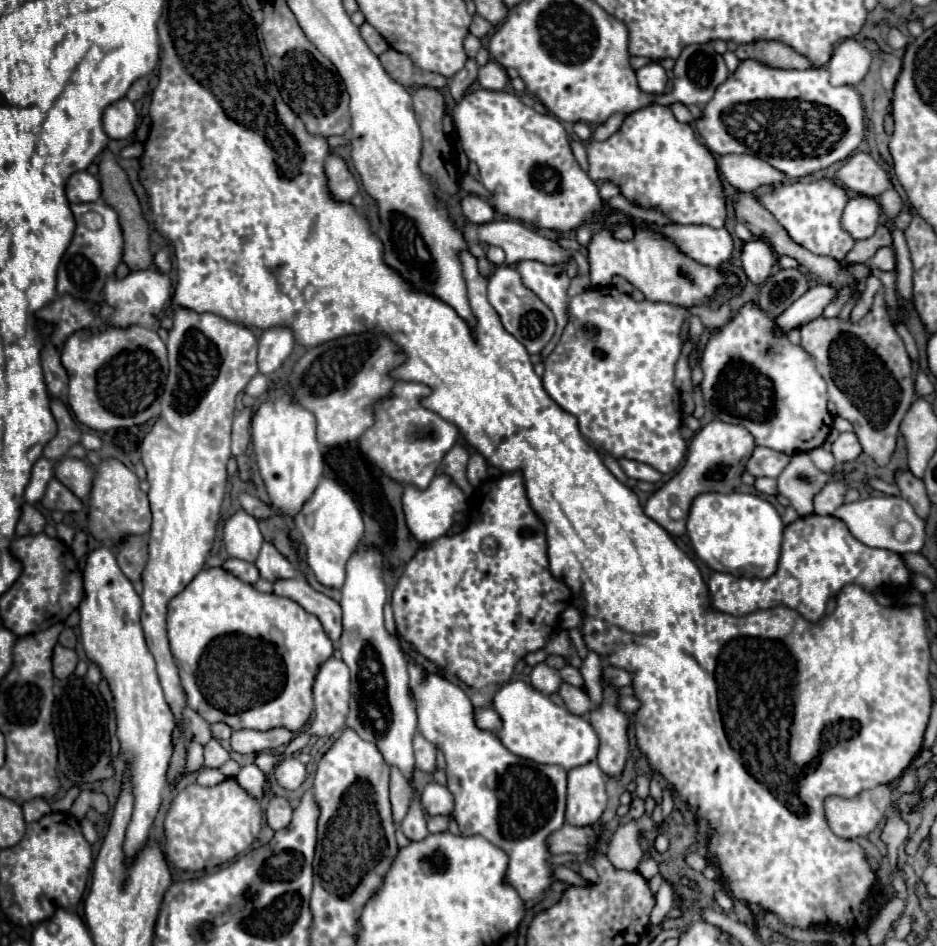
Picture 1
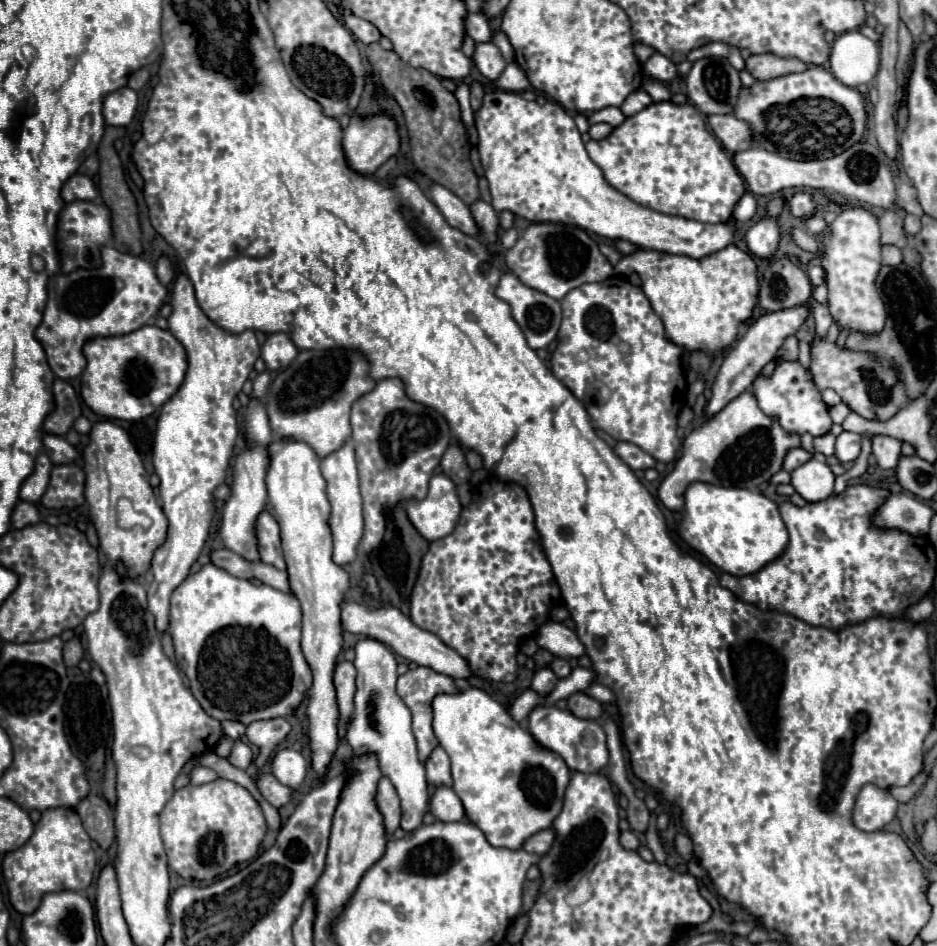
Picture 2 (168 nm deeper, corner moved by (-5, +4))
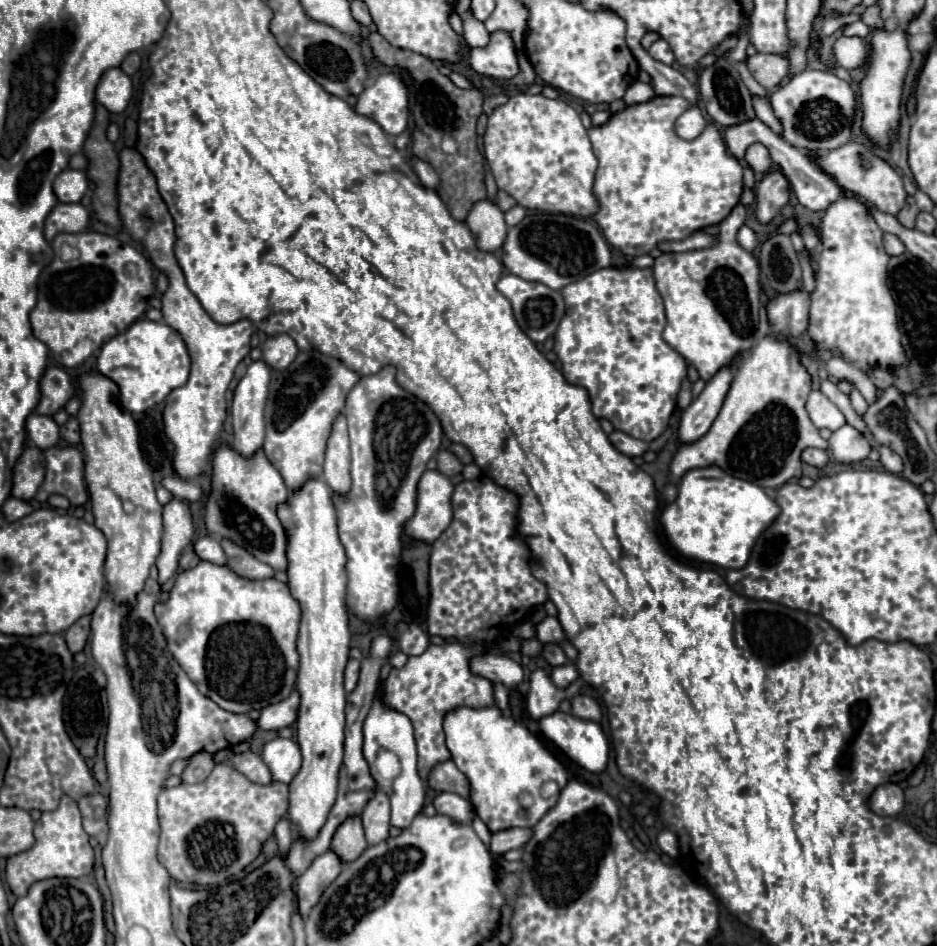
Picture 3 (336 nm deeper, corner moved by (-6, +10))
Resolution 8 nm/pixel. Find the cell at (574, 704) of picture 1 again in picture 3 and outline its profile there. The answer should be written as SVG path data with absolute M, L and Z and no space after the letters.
M578 694L578 696L572 698L572 714L574 714L576 718L586 718L586 720L600 722L600 718L602 718L602 708L600 708L600 704L598 704L592 696Z

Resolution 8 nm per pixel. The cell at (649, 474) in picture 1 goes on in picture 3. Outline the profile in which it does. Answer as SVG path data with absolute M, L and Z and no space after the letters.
M612 432L608 438L616 446L616 450L620 450L622 454L626 454L630 458L642 456L648 450L648 444L646 442L642 442L638 438L632 438L630 434L624 434L624 432Z

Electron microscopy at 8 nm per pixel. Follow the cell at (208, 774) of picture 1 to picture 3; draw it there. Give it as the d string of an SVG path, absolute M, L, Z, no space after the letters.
M194 754L192 756L192 762L186 766L184 774L182 774L182 782L190 782L190 784L196 784L196 782L204 782L210 772L214 770L214 760L210 754Z

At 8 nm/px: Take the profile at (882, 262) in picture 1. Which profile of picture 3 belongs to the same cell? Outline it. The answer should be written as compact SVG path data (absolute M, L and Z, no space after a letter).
M884 234L884 248L886 248L888 256L898 256L906 250L906 246L902 246L900 238L894 234Z

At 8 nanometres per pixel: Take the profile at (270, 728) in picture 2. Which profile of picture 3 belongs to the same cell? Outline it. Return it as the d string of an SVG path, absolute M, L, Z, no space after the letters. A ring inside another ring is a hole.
M294 692L290 698L282 700L278 704L266 706L260 714L262 718L258 720L258 726L262 724L260 726L262 730L280 730L280 728L294 724L296 716L298 716L298 702L300 702L300 696L298 696L298 692ZM262 720L266 720L266 722L262 722Z

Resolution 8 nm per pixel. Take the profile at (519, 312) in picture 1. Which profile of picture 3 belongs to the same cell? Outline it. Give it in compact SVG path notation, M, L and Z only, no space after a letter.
M504 274L498 280L496 288L510 300L516 322L528 334L530 340L544 342L548 336L554 336L558 322L562 320L562 314L564 314L564 298L560 296L558 290L552 290L540 282L526 282L514 274Z

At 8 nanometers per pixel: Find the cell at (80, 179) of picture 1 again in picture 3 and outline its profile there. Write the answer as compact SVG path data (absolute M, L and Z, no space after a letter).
M64 170L54 180L58 202L80 202L88 188L88 176L82 170Z

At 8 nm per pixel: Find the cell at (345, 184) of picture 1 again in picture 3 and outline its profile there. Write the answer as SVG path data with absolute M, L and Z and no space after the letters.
M382 74L358 96L354 110L374 120L388 136L398 136L408 126L408 90L396 74Z

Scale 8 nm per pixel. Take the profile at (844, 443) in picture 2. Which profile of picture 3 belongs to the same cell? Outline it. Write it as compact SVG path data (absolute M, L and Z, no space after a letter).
M844 424L830 436L830 450L838 462L850 464L850 462L860 462L868 458L872 448L856 428L852 428L850 424Z

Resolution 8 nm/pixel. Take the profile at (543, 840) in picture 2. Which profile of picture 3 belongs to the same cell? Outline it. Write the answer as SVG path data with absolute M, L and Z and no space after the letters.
M508 828L498 834L492 834L490 848L496 854L504 854L506 850L522 848L532 838L532 828Z

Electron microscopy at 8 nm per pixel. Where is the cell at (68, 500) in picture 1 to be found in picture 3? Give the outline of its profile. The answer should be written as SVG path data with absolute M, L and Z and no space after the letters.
M50 448L46 456L46 478L40 486L36 500L46 502L52 494L64 494L74 506L82 506L88 500L84 484L84 458L72 448Z

